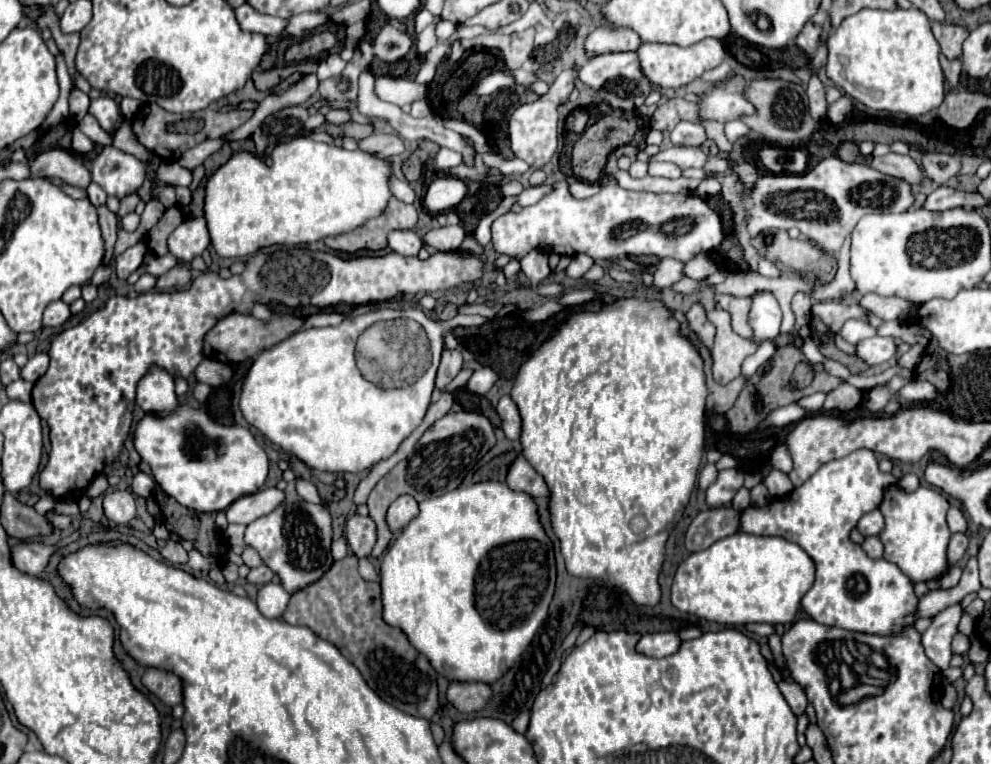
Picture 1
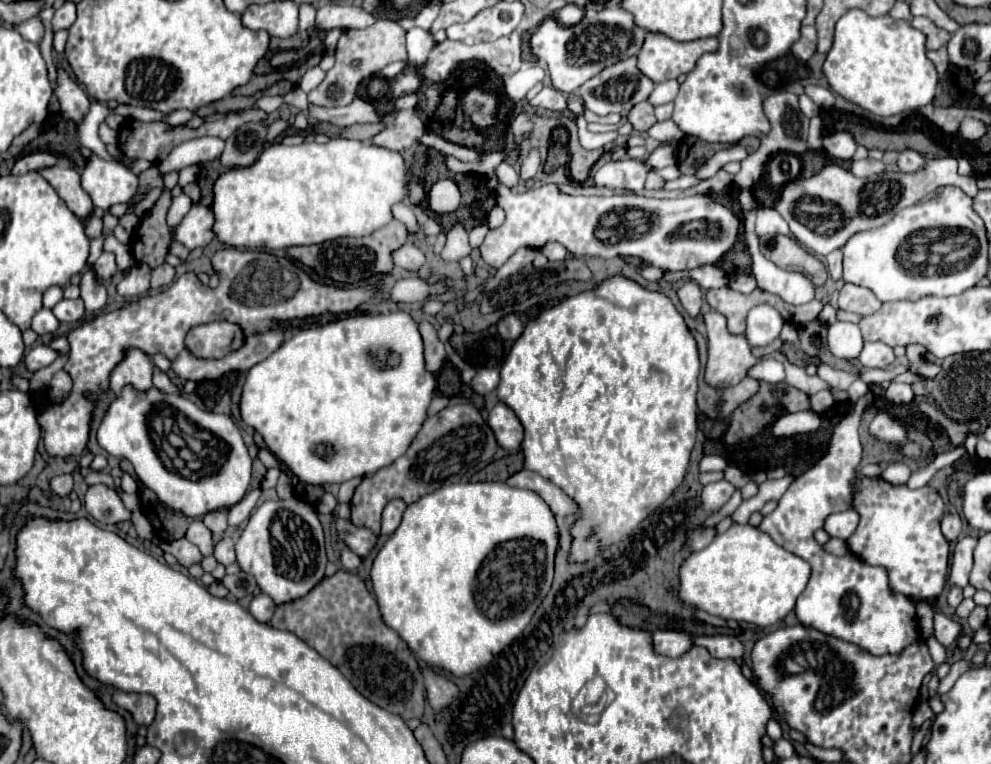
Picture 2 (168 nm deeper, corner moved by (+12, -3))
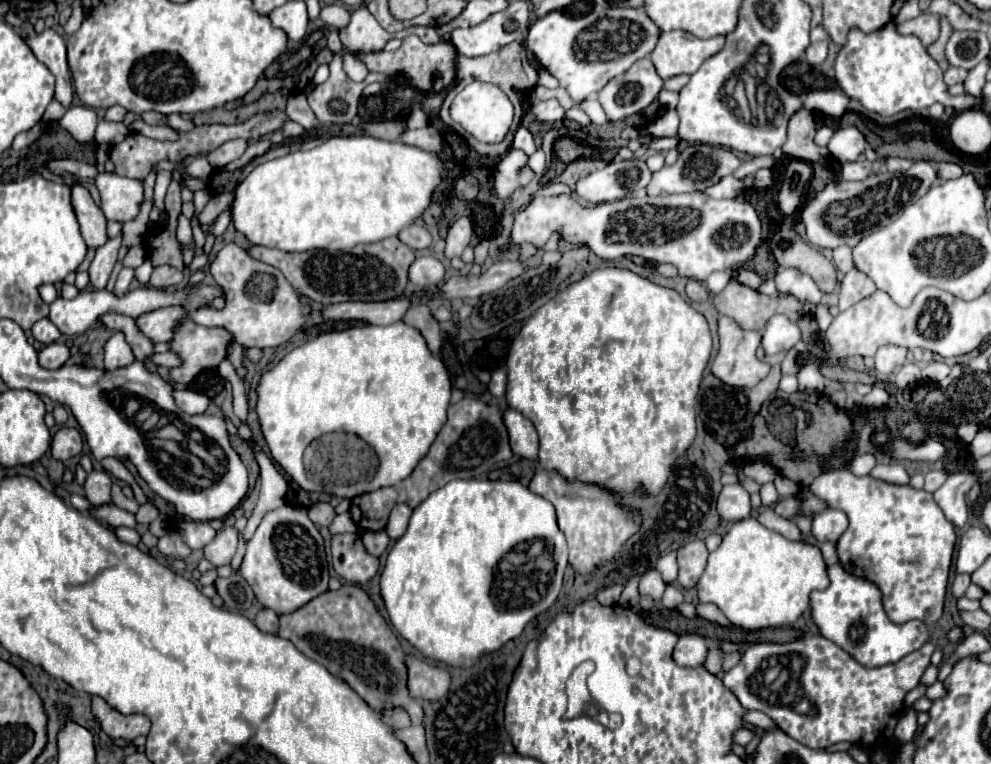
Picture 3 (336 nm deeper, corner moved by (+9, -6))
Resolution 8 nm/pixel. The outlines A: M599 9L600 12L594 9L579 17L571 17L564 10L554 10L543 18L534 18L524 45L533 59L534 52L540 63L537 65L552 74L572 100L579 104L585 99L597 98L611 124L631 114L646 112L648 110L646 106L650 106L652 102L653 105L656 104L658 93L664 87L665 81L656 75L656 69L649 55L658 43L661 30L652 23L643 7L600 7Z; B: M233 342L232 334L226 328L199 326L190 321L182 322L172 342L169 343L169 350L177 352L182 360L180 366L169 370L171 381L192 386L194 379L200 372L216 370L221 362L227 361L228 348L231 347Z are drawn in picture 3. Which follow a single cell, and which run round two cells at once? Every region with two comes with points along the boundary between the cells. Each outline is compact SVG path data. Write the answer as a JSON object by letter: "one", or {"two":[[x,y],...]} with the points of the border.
{"A":{"two":[[648,57],[644,56],[638,59],[627,69],[612,77],[595,96]]},"B":"one"}

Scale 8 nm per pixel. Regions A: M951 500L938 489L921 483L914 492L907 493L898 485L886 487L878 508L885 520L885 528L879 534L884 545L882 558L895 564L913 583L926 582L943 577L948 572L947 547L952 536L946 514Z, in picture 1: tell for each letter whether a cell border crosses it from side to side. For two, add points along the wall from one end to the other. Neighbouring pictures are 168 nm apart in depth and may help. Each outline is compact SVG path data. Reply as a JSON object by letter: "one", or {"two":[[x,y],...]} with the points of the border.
{"A":"one"}

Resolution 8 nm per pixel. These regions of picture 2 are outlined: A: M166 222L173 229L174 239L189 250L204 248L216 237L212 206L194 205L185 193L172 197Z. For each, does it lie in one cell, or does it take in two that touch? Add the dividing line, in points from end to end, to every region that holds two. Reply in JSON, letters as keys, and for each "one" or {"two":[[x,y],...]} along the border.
{"A":{"two":[[193,205],[183,217],[173,229]]}}

